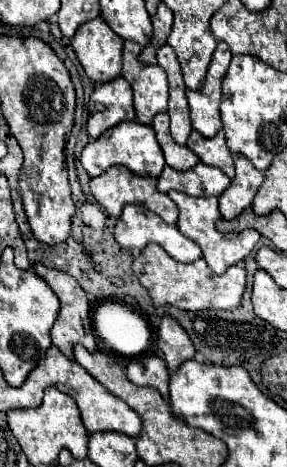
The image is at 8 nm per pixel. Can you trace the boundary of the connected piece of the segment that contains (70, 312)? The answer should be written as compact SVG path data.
M34 264L34 272L50 284L50 288L56 292L56 296L60 300L60 314L50 330L52 344L58 346L70 360L74 360L74 344L82 344L86 350L96 352L96 338L94 338L94 328L92 328L92 318L90 318L90 302L86 298L86 292L66 272L52 270L52 268L46 268L42 264Z

